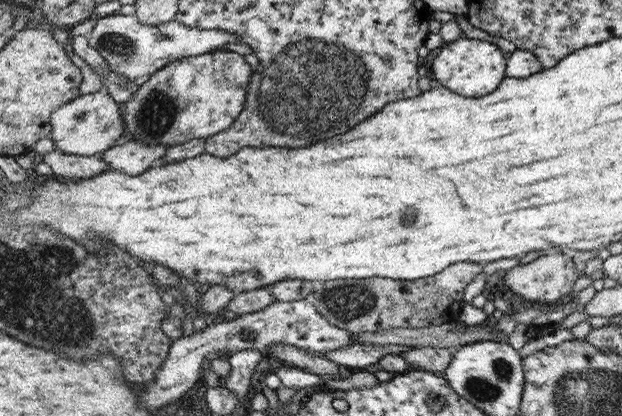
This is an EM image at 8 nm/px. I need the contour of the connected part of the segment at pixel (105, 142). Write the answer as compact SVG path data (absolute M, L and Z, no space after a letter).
M106 90L77 97L57 109L53 116L51 137L65 154L95 156L115 147L125 136L126 124L120 102Z

